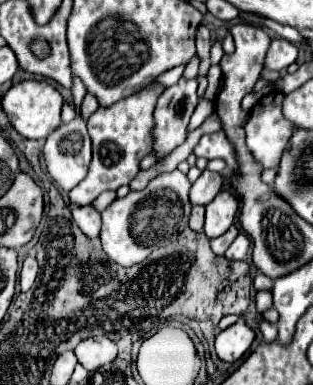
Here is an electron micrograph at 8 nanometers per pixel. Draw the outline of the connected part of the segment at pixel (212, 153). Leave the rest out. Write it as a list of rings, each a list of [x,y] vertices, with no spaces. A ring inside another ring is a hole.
[[[223,131],[219,133],[211,133],[211,135],[203,135],[199,139],[199,143],[193,149],[195,157],[205,157],[205,159],[215,159],[221,157],[227,161],[227,175],[231,177],[231,173],[235,173],[235,169],[239,169],[239,159],[235,159],[235,147],[227,141],[227,135]]]

